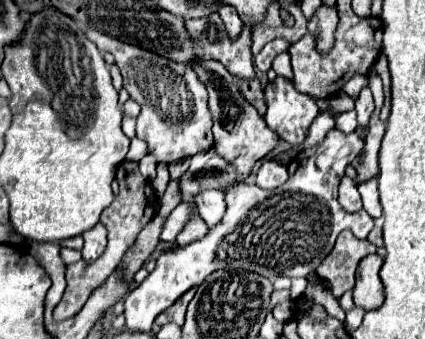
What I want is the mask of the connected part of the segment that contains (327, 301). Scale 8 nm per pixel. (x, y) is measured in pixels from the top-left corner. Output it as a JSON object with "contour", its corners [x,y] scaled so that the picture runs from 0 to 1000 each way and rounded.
{"contour":[[[722,826],[722,867],[746,897],[758,900],[772,929],[793,938],[805,953],[812,947],[814,926],[802,912],[795,882],[791,882],[776,850],[755,838],[736,838]]]}

